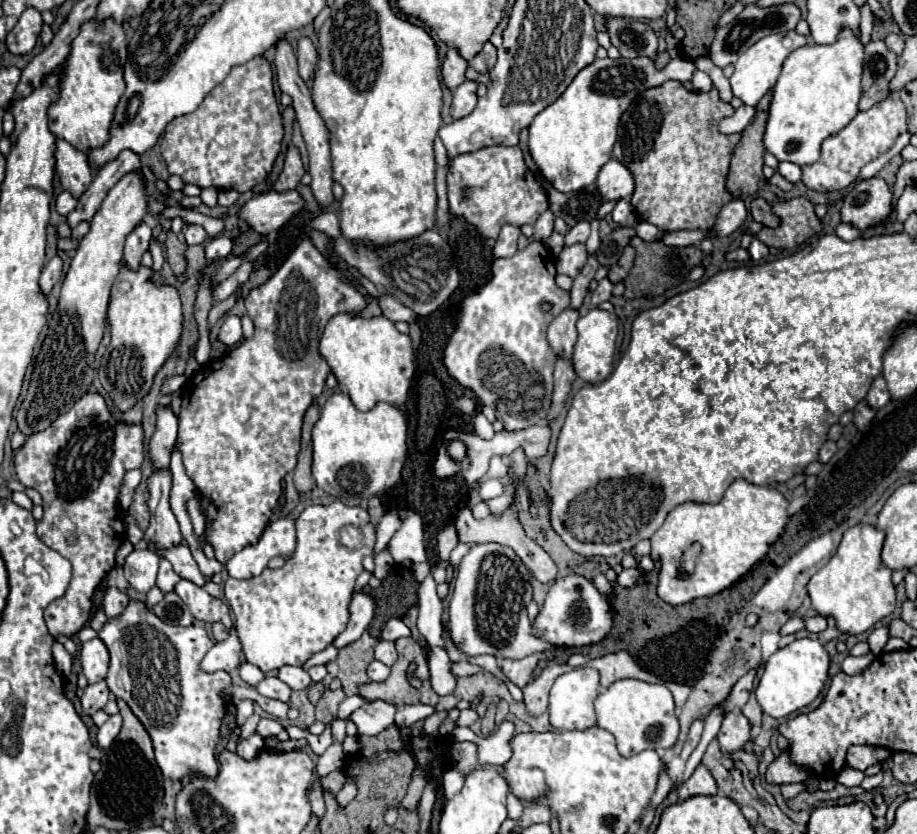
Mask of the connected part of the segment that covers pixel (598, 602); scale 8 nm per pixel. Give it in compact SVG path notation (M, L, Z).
M573 573L555 579L555 583L551 585L545 605L533 623L533 635L539 635L541 639L557 643L561 647L581 647L601 641L611 631L611 627L613 621L609 603L599 595L599 591L589 579Z

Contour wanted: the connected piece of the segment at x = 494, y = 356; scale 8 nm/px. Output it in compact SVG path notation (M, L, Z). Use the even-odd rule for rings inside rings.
M531 241L513 257L495 259L491 279L477 293L461 301L455 333L445 347L443 361L449 375L473 393L483 393L481 401L495 407L495 415L507 431L519 431L527 425L543 423L543 417L547 417L551 407L555 353L547 341L547 327L565 307L569 307L569 293L555 285L556 273L551 251L539 241ZM543 303L549 303L551 311L543 311Z

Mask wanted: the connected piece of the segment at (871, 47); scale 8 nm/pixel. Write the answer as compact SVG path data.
M869 41L865 45L863 63L863 95L859 109L871 109L875 103L889 95L889 81L897 71L897 55L885 45L885 41Z

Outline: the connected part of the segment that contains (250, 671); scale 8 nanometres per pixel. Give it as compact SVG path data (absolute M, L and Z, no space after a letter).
M243 663L241 667L239 667L239 671L241 671L241 679L243 681L247 681L249 685L257 685L257 683L261 683L261 679L265 677L263 673L261 673L261 669L259 667L255 667L255 665L251 665L251 663Z

